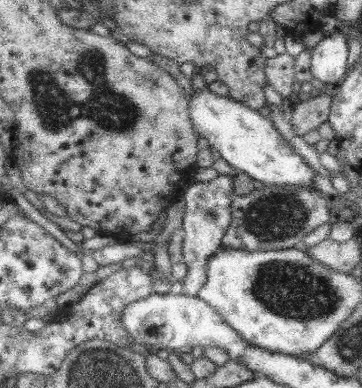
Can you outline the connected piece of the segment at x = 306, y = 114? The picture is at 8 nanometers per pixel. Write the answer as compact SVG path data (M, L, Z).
M330 87L316 97L303 97L303 101L296 104L291 120L296 136L303 137L327 121L334 91L335 88Z

